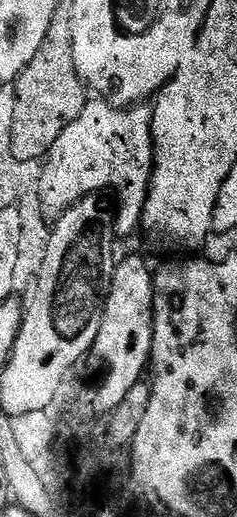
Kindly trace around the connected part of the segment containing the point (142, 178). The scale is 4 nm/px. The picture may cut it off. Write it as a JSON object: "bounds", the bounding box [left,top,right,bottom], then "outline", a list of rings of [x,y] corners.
{"bounds":[39,96,152,234],"outline":[[[97,96],[86,101],[79,120],[71,120],[63,128],[63,136],[55,140],[43,159],[39,183],[42,208],[46,215],[60,216],[82,198],[105,192],[101,190],[117,190],[121,207],[115,210],[116,229],[125,234],[138,233],[152,178],[152,109],[145,104],[118,108]]]}

